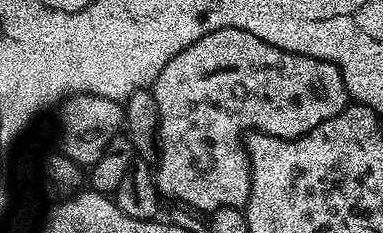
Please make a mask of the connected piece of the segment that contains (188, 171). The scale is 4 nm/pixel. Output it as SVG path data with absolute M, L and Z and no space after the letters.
M224 27L220 31L203 33L200 39L196 39L192 43L192 47L184 47L184 51L180 51L180 55L168 59L164 71L160 71L152 82L152 92L156 99L156 107L160 107L160 127L158 128L160 152L156 157L156 172L154 174L154 182L158 184L158 192L165 200L167 197L170 201L191 205L192 208L199 209L203 215L215 213L220 207L242 209L246 200L250 198L250 158L246 155L244 144L246 134L257 131L277 137L302 137L308 131L312 131L312 127L320 127L320 123L340 115L348 104L344 75L333 63L321 61L308 55L289 53L280 47L272 47L272 43L264 43L264 39L256 39L256 35L248 35L248 31L240 31L236 27Z

